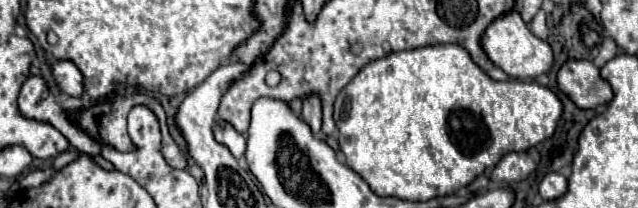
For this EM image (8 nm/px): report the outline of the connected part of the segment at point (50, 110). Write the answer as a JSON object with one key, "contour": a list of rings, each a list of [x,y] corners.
{"contour":[[[39,76],[27,78],[27,82],[23,84],[23,88],[19,92],[17,104],[19,104],[19,112],[25,118],[47,122],[47,124],[55,126],[69,140],[69,144],[75,150],[79,150],[83,154],[91,154],[91,156],[101,154],[101,144],[93,142],[87,134],[81,134],[81,130],[77,130],[77,126],[73,126],[73,122],[69,122],[69,118],[65,118],[65,112],[55,102],[55,98],[49,92],[43,78],[39,78]]]}

